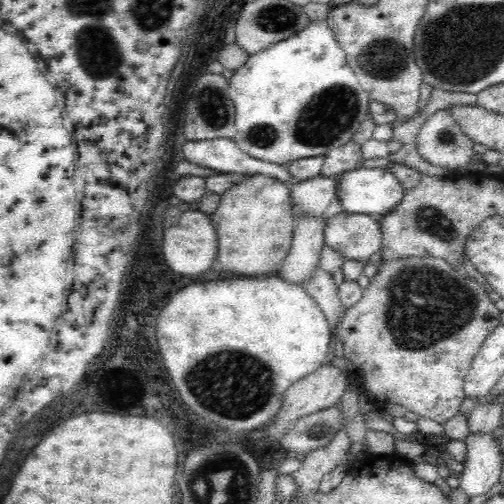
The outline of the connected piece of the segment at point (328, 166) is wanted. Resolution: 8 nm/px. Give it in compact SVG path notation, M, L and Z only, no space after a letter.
M348 141L338 148L332 148L324 157L325 163L318 174L322 176L335 177L342 172L362 167L362 162L364 162L360 143L356 141Z

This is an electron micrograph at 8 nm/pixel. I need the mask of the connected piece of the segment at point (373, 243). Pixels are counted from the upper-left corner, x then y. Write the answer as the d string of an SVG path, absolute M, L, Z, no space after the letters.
M344 210L332 216L324 227L324 244L340 251L340 255L344 255L345 259L367 261L370 256L382 248L380 224L370 217L372 216L349 213Z

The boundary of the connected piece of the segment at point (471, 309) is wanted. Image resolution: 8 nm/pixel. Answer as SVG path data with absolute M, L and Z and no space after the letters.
M409 256L403 259L381 262L377 267L376 275L369 280L369 285L363 289L362 298L354 306L346 309L344 316L338 323L336 338L342 341L343 356L354 365L354 371L364 380L362 392L367 394L369 391L376 397L375 403L379 410L383 410L387 404L398 404L405 407L408 410L407 415L411 417L425 417L444 425L450 418L458 414L461 403L467 397L463 387L465 376L470 364L472 364L472 360L474 360L474 354L478 352L478 348L482 346L486 336L501 325L500 316L502 316L502 311L496 307L495 302L488 297L488 292L476 279L468 276L461 267L448 263L446 259L432 256Z

